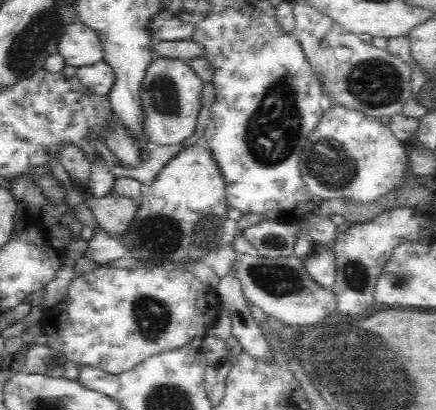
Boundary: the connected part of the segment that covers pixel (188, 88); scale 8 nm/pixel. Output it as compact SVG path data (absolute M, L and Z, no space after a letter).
M159 57L147 66L140 87L140 106L142 107L142 131L154 147L177 147L184 145L189 137L197 132L197 119L201 113L204 98L201 95L203 81L178 58Z

